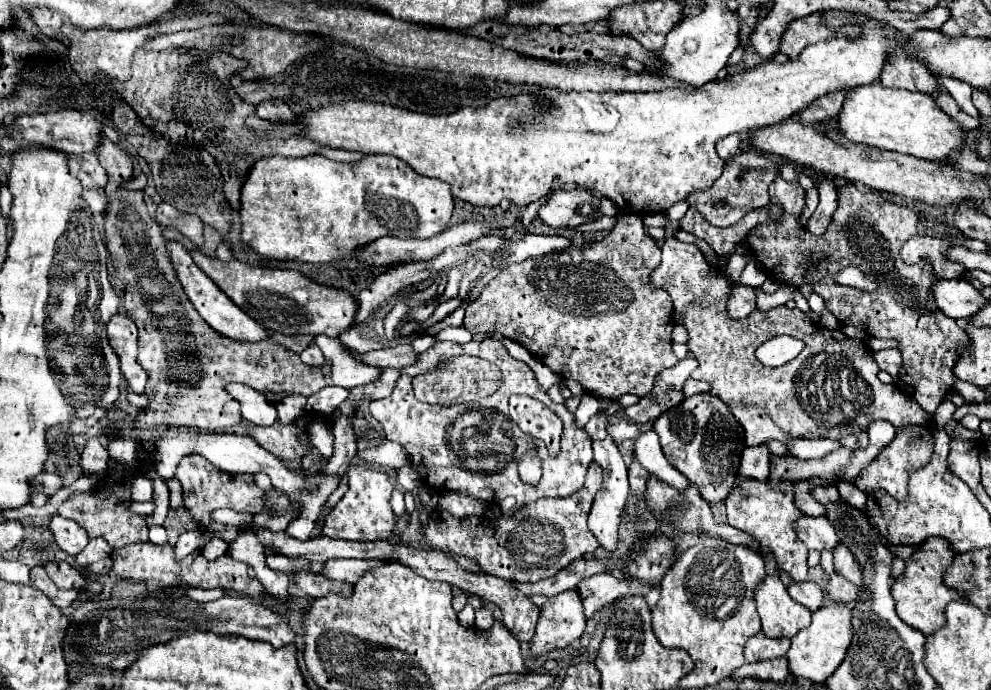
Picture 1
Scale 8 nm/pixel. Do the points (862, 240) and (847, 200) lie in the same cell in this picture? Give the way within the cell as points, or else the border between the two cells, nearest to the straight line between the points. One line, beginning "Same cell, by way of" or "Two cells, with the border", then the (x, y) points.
Same cell, by way of (856, 220)

